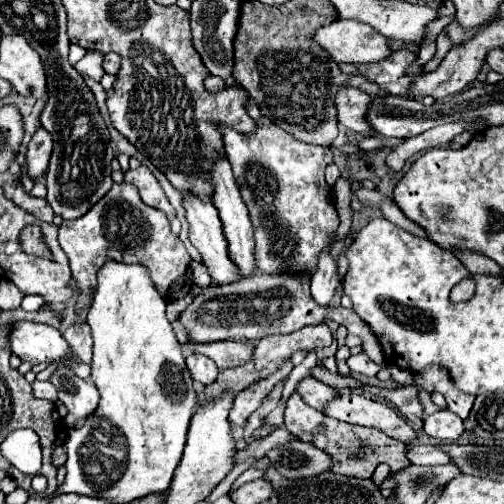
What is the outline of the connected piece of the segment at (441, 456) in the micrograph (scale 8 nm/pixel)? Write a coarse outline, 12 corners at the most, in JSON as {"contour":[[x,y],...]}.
{"contour":[[409,444],[405,456],[411,464],[447,464],[449,456],[435,446]]}

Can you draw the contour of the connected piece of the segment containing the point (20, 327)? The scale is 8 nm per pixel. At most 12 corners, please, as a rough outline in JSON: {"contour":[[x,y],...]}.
{"contour":[[15,322],[11,352],[29,364],[73,358],[49,324]]}

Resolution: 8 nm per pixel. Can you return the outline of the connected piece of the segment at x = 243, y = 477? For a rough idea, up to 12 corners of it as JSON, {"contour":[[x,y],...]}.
{"contour":[[246,470],[236,479],[231,491],[249,481],[264,478],[267,470]]}

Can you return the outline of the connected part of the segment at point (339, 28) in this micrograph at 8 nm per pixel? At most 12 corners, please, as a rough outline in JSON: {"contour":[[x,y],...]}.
{"contour":[[359,20],[313,36],[335,62],[379,62],[387,38]]}

